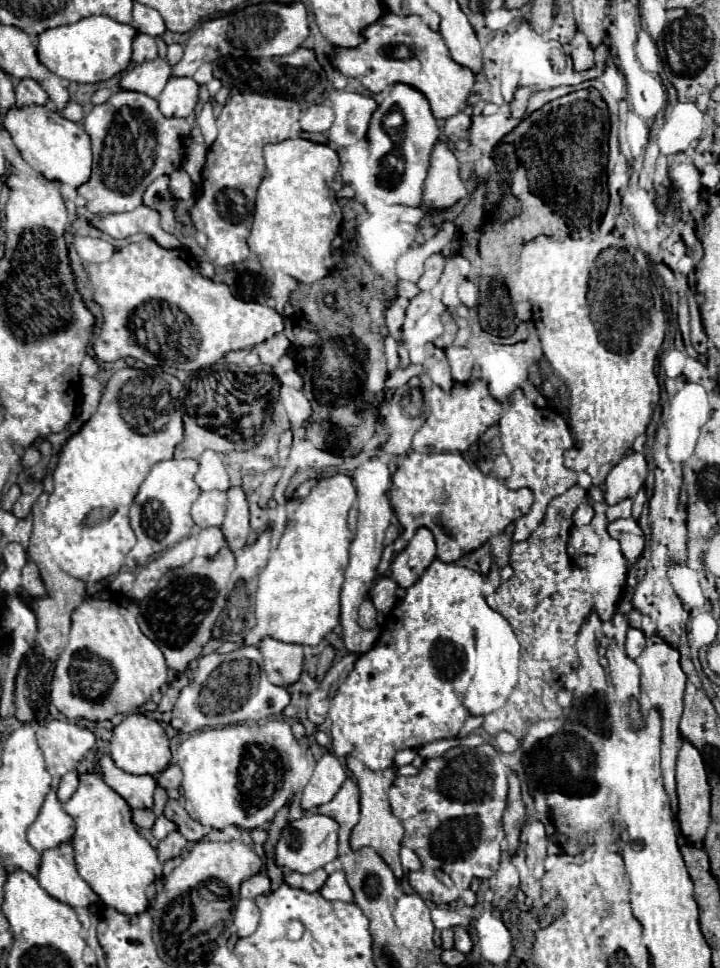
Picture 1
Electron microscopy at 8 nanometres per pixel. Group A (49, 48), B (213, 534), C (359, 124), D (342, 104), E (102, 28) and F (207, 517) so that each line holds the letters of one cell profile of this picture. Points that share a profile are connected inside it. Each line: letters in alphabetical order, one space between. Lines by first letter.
A E
B
C D
F

